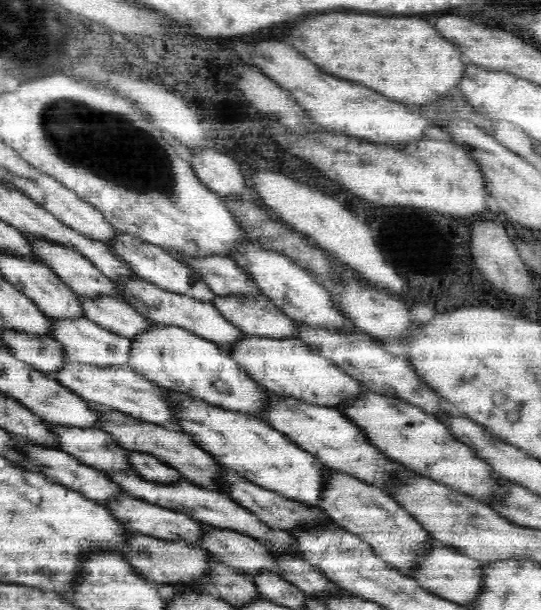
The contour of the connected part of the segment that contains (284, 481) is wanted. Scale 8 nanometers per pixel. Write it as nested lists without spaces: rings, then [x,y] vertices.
[[[167,390],[166,397],[180,421],[179,430],[208,452],[223,468],[234,470],[242,478],[285,496],[287,499],[318,507],[326,482],[327,468],[316,457],[294,444],[286,435],[266,422],[240,412],[210,406],[207,402]]]

